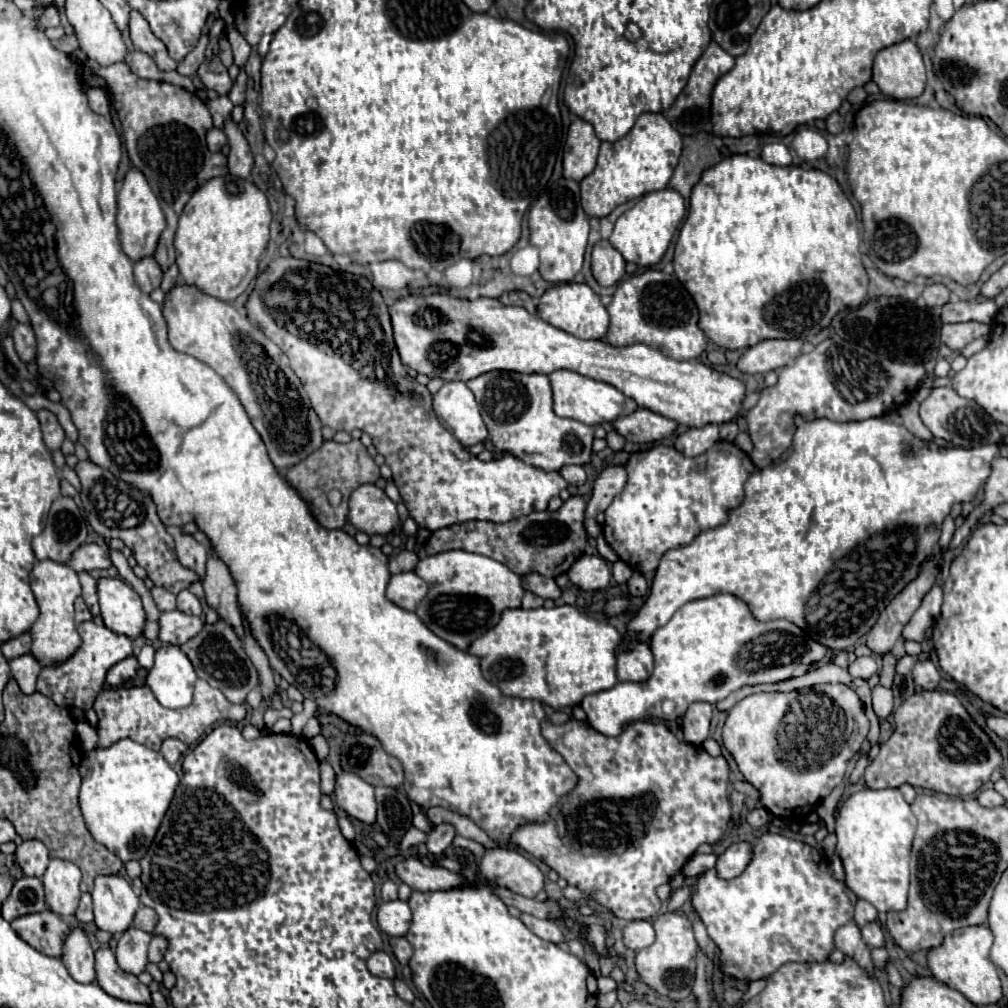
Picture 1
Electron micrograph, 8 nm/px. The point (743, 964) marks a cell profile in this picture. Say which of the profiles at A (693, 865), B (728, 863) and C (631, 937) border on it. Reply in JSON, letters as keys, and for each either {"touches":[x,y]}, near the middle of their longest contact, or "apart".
{"A":{"touches":[705,872]},"B":{"touches":[736,876]},"C":"apart"}

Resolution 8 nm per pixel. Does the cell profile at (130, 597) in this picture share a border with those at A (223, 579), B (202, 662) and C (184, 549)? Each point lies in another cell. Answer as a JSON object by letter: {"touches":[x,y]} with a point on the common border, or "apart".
{"A":"apart","B":"apart","C":"apart"}

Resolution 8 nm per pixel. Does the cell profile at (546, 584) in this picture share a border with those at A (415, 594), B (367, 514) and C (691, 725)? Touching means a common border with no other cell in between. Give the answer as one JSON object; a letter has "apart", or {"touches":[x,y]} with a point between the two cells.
{"A":"apart","B":"apart","C":"apart"}

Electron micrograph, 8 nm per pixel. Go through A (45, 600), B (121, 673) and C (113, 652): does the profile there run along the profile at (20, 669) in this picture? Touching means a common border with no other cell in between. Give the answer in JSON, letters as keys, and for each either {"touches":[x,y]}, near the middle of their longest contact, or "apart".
{"A":{"touches":[36,660]},"B":"apart","C":{"touches":[37,679]}}

